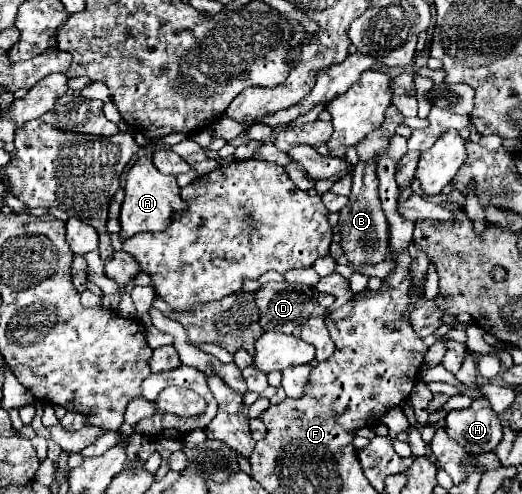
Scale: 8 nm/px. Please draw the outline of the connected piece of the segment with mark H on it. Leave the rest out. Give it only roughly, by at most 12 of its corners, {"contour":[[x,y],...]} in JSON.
{"contour":[[485,398],[445,416],[445,432],[471,454],[493,452],[503,436]]}

